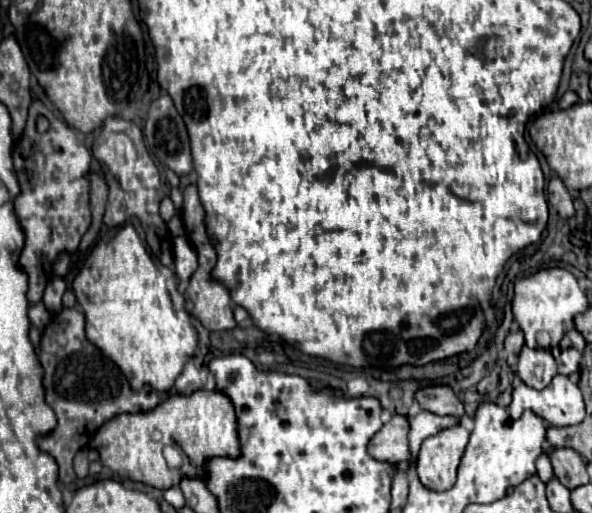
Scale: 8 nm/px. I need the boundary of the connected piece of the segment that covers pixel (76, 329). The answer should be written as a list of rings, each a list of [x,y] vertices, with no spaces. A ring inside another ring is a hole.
[[[77,308],[61,310],[51,320],[51,324],[43,330],[41,344],[39,344],[39,362],[41,362],[41,366],[45,370],[45,378],[43,378],[45,400],[57,414],[57,428],[53,430],[53,434],[41,438],[39,446],[57,460],[57,464],[59,464],[59,480],[65,482],[65,484],[75,480],[75,470],[73,470],[75,454],[89,444],[91,436],[103,426],[103,422],[111,420],[113,416],[117,416],[121,412],[147,412],[147,410],[151,410],[151,408],[155,408],[159,404],[159,394],[151,386],[145,384],[141,390],[131,390],[129,382],[125,380],[125,376],[119,370],[119,366],[113,364],[97,346],[93,346],[85,338],[85,316]]]

